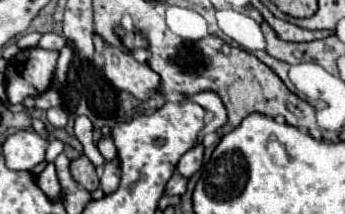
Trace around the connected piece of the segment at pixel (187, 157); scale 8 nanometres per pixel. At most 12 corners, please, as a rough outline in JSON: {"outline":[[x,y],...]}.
{"outline":[[198,143],[178,161],[178,171],[192,177],[202,167],[204,145]]}

